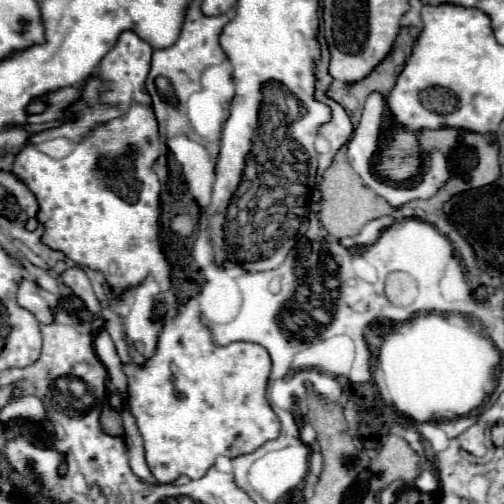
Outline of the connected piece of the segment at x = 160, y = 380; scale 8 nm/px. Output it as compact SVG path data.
M195 299L181 305L177 317L163 325L153 357L149 357L143 365L123 365L123 373L127 375L127 397L111 393L109 403L117 413L121 413L125 405L133 413L145 441L147 465L159 483L175 483L181 475L201 479L215 465L217 457L233 459L253 453L257 447L277 439L279 435L279 419L265 397L271 373L269 353L265 347L250 342L233 342L217 347L211 341L209 329L199 319L199 305Z

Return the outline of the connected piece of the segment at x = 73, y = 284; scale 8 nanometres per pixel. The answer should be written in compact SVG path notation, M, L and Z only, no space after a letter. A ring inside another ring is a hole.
M79 267L67 269L61 277L63 277L63 283L69 285L69 287L75 291L75 295L79 295L79 297L83 299L83 303L87 305L89 311L93 311L93 315L101 315L101 303L99 303L99 299L95 297L87 275L85 275Z

